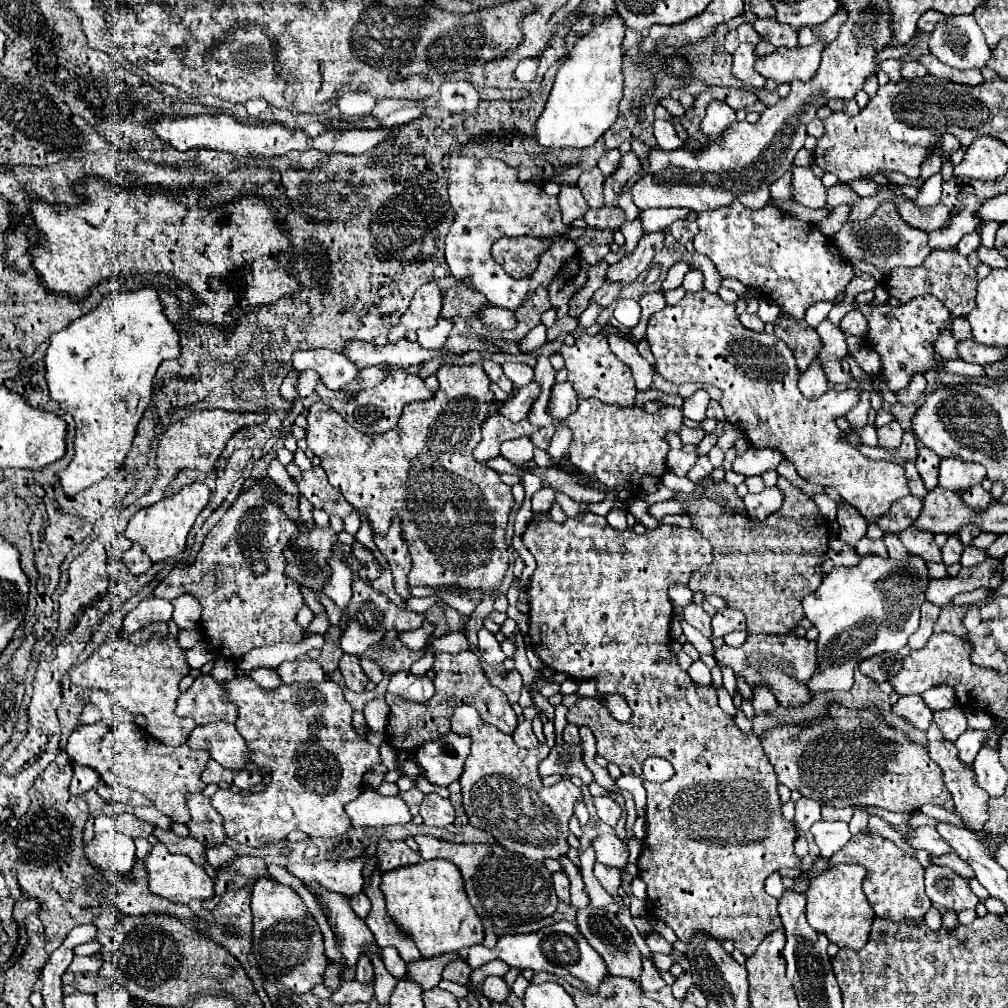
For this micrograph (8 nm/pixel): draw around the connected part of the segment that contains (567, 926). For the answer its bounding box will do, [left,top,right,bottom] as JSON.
[468,921,608,993]

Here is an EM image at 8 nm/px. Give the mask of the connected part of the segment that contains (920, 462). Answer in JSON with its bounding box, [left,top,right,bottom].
[916,447,940,491]

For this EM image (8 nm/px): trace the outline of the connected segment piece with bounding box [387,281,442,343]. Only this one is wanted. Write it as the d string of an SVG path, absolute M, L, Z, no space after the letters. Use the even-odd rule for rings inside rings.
M434 281L422 285L412 301L408 311L400 317L400 323L394 325L388 333L388 342L396 343L400 337L406 335L406 331L414 329L430 329L436 325L440 317L440 305L442 305L442 293Z

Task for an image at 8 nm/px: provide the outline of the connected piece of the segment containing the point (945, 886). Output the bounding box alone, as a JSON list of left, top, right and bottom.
[926,865,978,913]

